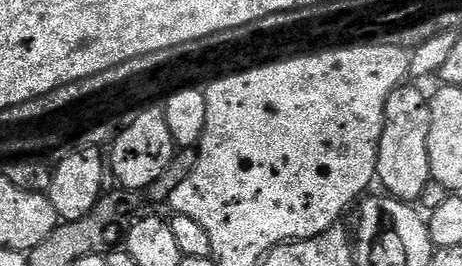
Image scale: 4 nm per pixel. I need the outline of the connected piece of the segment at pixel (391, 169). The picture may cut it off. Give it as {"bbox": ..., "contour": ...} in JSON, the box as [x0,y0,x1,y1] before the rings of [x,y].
{"bbox":[376,85,433,204],"contour":[[[401,85],[390,93],[386,101],[386,113],[382,125],[382,137],[378,145],[376,179],[387,194],[403,203],[415,204],[422,197],[422,189],[433,182],[430,169],[430,99],[416,87]]]}

